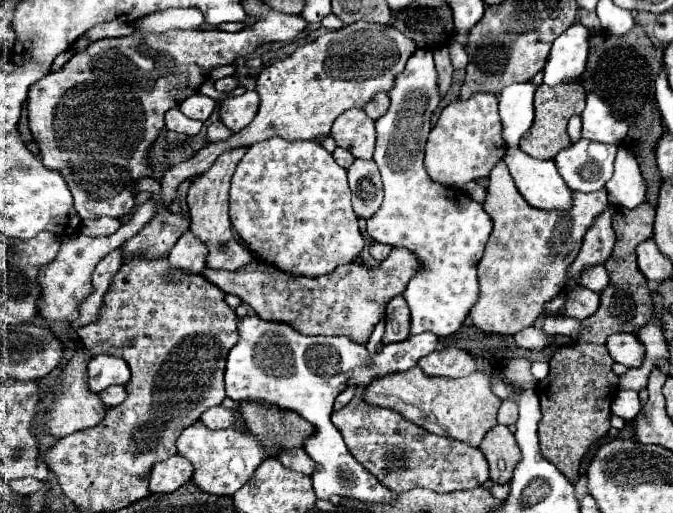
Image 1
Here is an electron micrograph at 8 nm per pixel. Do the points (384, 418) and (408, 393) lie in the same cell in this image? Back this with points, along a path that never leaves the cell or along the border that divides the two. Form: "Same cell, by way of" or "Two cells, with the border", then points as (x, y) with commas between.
Two cells, with the border (361, 391), (365, 404), (396, 410), (408, 421), (420, 425), (420, 427), (427, 429), (430, 433), (434, 433), (434, 435), (451, 437), (469, 445)

